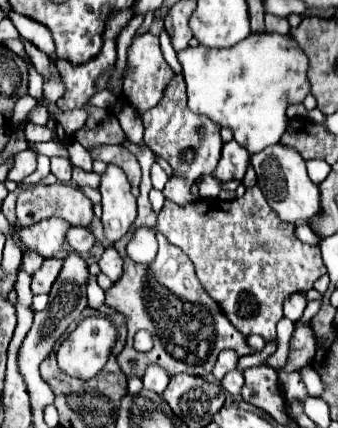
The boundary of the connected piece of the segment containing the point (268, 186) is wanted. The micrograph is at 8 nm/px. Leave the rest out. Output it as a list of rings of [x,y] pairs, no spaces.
[[[277,143],[275,147],[267,147],[267,151],[261,151],[259,155],[251,155],[251,163],[257,171],[259,189],[263,191],[267,203],[279,215],[281,221],[291,225],[309,225],[311,219],[321,213],[319,187],[307,177],[305,161],[297,151],[291,151]]]

